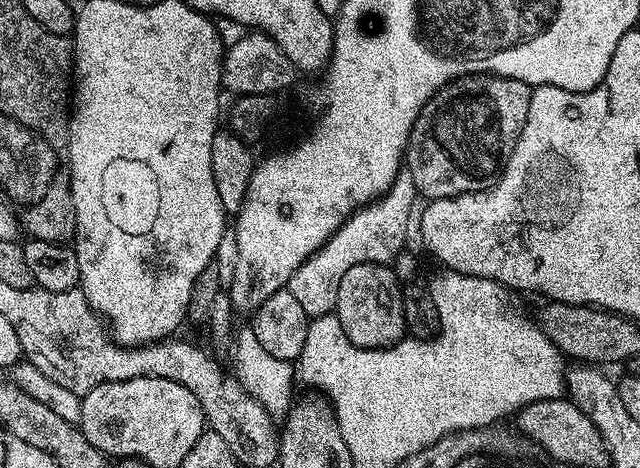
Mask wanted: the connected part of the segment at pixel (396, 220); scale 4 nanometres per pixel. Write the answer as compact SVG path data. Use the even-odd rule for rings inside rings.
M403 168L388 192L354 211L352 217L292 274L287 280L287 288L310 318L330 314L336 309L339 282L348 269L357 264L389 264L395 260L406 245L408 217L417 196L414 180L409 170Z

